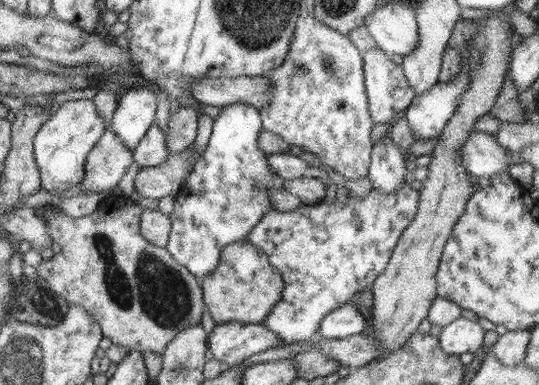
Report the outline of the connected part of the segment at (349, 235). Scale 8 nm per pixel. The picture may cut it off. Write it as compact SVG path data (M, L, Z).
M403 183L394 193L380 193L377 189L372 189L361 198L348 194L345 204L336 200L327 205L327 202L321 199L312 205L302 203L296 210L289 212L275 209L267 211L246 238L251 245L260 249L269 259L269 263L279 271L284 288L281 299L262 325L277 333L284 344L295 344L314 338L325 316L350 303L354 295L373 285L377 276L385 271L402 232L417 214L418 196L415 185Z

